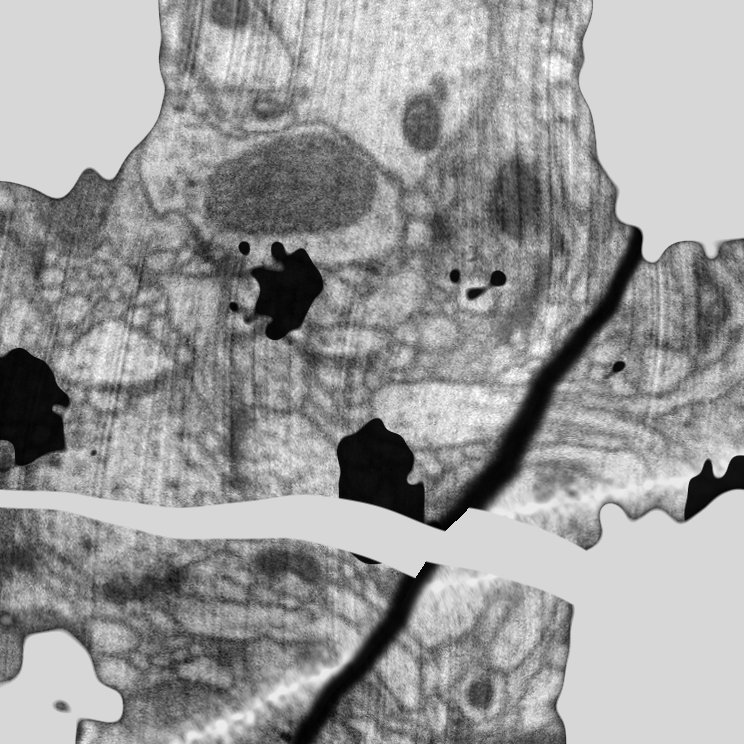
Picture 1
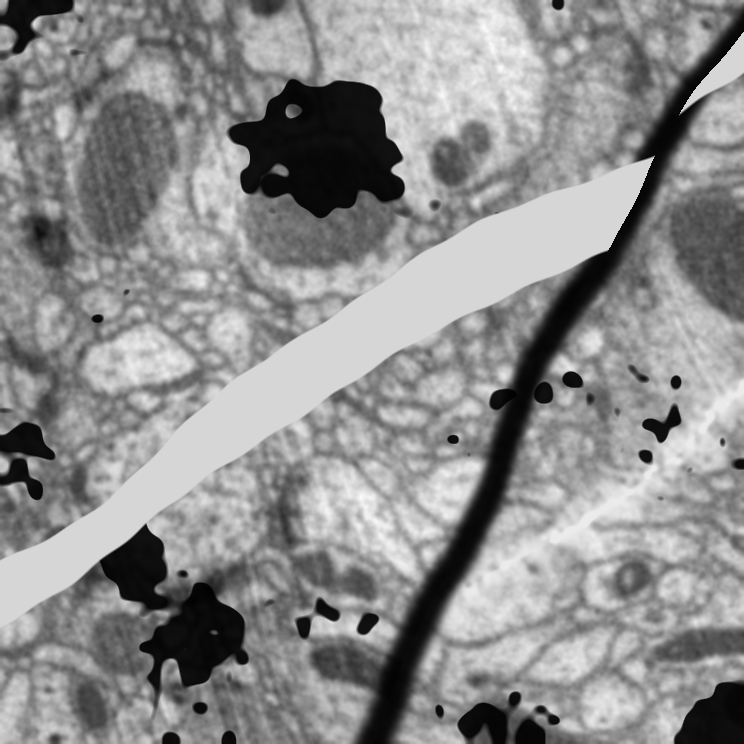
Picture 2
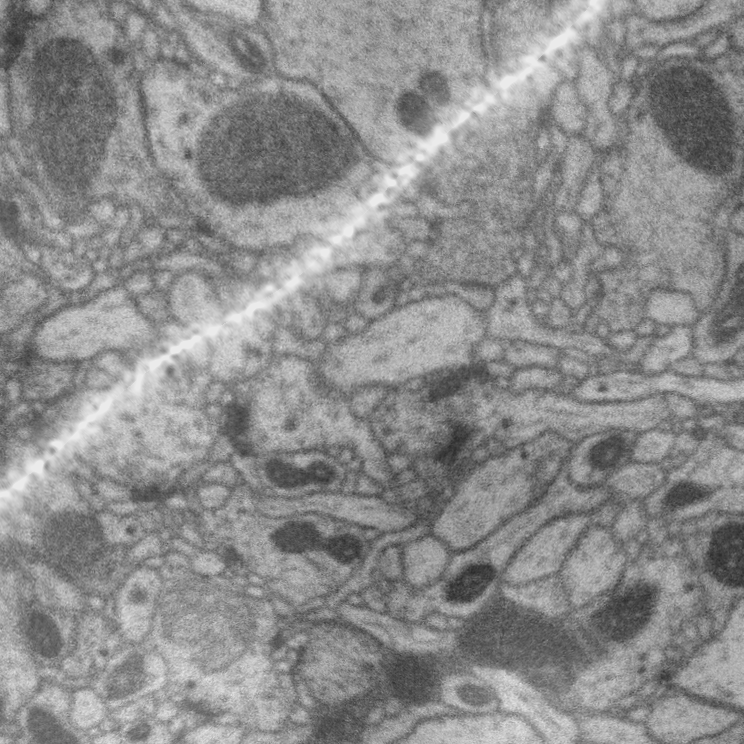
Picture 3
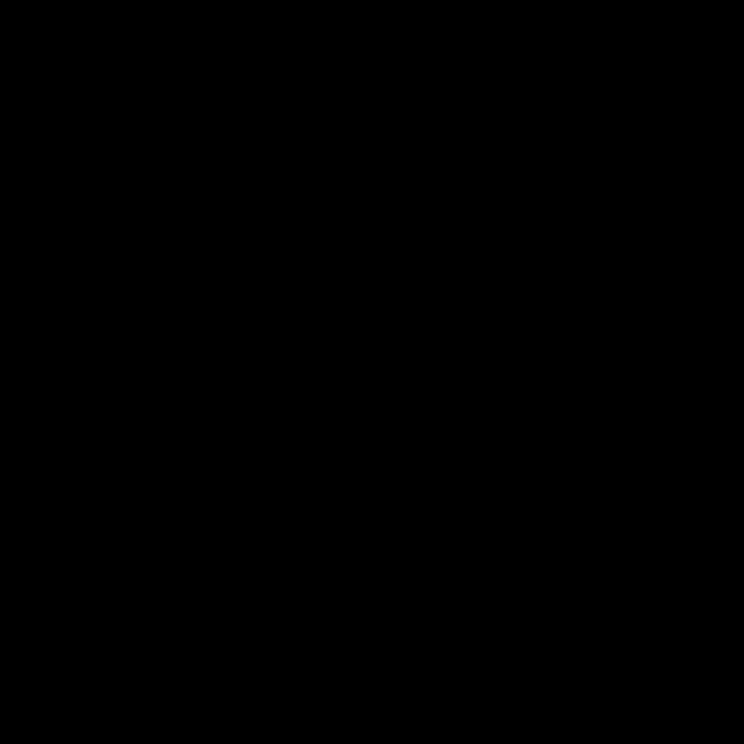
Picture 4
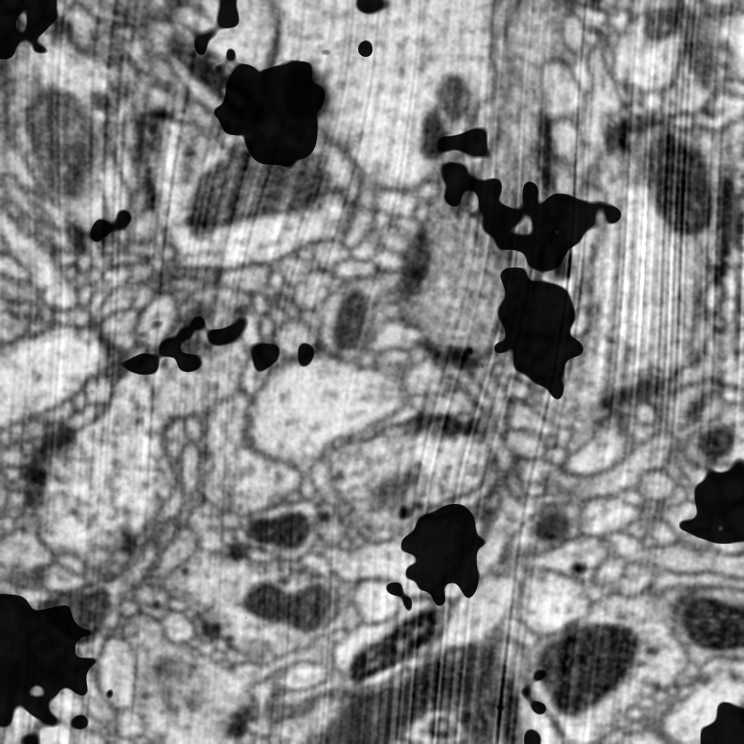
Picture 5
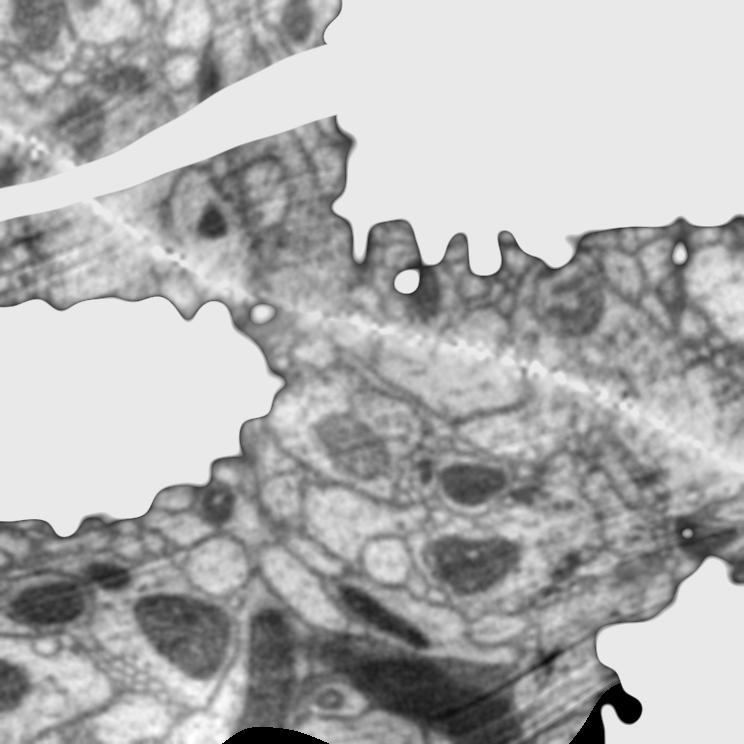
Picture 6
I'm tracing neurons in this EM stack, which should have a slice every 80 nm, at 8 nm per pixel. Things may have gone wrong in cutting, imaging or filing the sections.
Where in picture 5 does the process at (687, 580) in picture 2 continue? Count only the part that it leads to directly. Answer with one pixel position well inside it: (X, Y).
(602, 517)

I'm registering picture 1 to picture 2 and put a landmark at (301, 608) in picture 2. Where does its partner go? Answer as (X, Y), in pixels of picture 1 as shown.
(262, 603)

